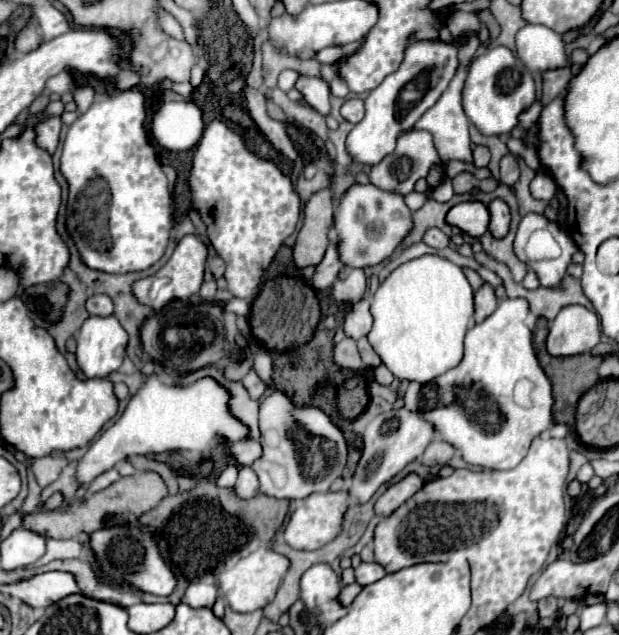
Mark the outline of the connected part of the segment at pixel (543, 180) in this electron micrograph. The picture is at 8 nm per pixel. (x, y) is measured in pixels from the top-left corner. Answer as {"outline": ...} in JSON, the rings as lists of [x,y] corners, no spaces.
{"outline":[[[536,173],[536,177],[530,183],[530,193],[534,199],[542,199],[548,201],[550,205],[556,205],[556,183],[552,181],[552,177],[548,177],[546,173]]]}

